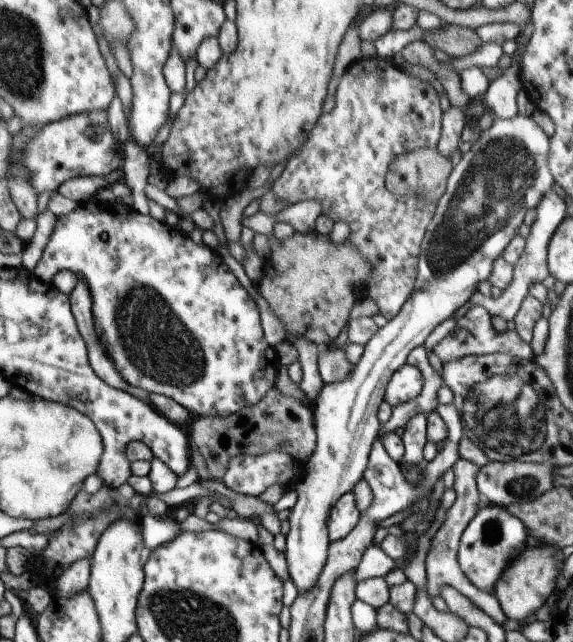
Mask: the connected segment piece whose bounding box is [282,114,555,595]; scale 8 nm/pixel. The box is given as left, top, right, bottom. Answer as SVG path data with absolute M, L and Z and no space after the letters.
M517 114L510 119L493 117L488 120L487 126L476 134L469 151L461 154L459 160L452 164L445 190L435 202L432 219L421 241L411 294L401 305L399 312L378 328L376 334L367 341L359 362L352 365L346 377L341 382L323 385L319 397L313 402L312 421L316 441L311 456L292 486L295 488L297 500L288 515L288 531L284 536L285 548L282 551L289 577L297 593L303 595L315 586L325 564L330 543L327 530L329 511L343 493L351 491L357 481L362 479L372 442L380 432L381 423L376 412L383 401L389 377L406 362L411 350L423 346L424 338L437 324L453 316L455 310L469 300L479 282L488 280L493 261L502 256L503 249L518 233L525 211L535 208L542 196L552 190L551 186L555 182L548 169L549 139L529 115Z

